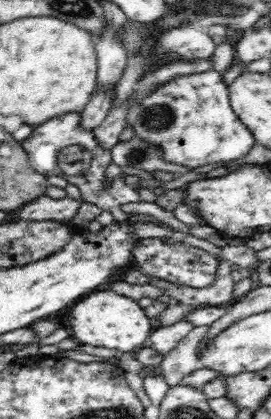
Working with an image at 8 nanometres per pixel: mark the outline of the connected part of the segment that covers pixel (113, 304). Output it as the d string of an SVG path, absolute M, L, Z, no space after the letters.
M110 289L89 293L70 309L71 312L68 314L70 332L79 344L104 346L123 353L139 347L150 336L151 326L144 309L136 303L136 300Z

